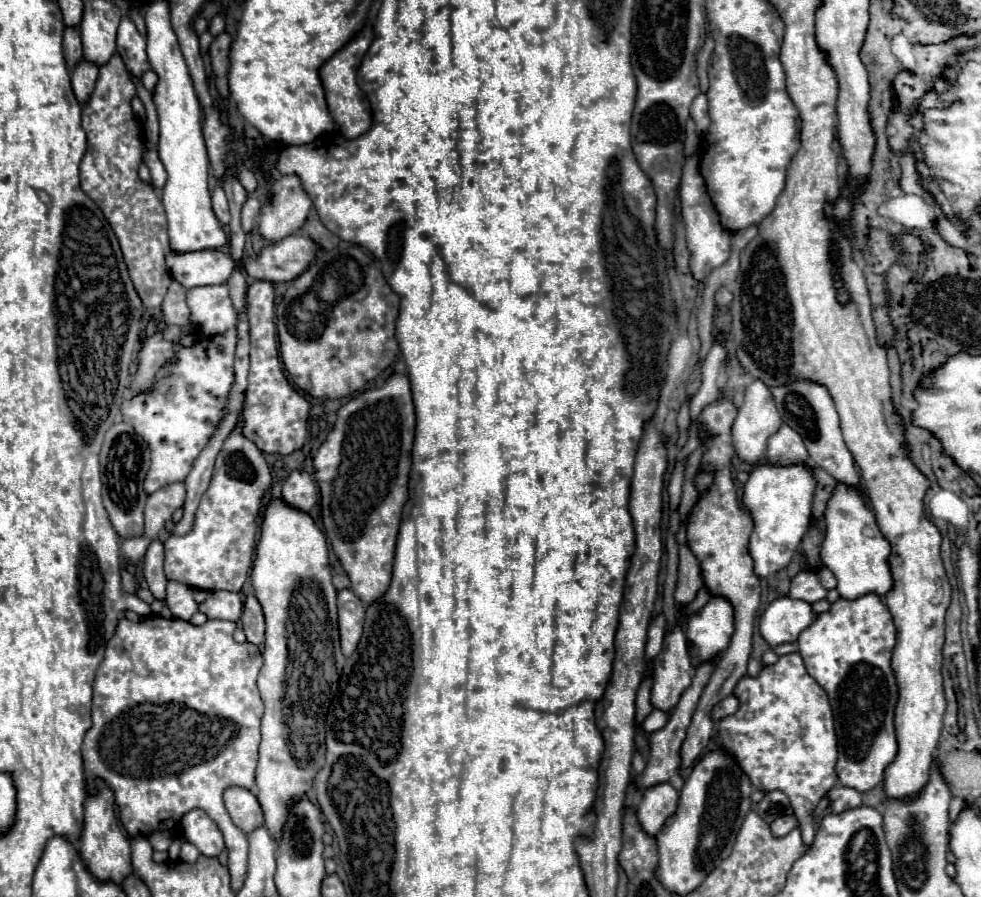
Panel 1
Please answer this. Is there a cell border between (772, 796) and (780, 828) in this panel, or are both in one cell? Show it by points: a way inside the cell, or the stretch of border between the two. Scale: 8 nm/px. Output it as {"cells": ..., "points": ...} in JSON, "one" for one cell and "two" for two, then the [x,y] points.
{"cells":"two","points":[[770,824],[781,815],[794,814]]}

